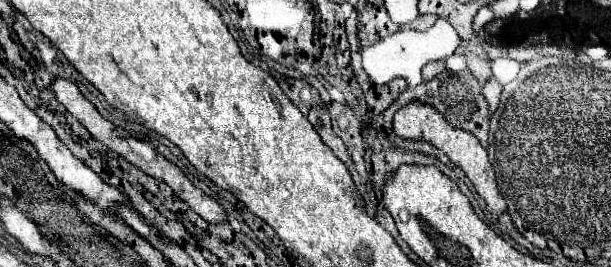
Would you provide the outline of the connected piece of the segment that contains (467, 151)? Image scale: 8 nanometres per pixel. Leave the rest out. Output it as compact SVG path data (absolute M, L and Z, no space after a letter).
M411 101L411 105L401 107L395 113L393 131L399 137L405 137L405 139L423 139L423 141L429 141L435 147L439 147L441 151L445 151L445 155L457 167L461 167L465 171L465 175L473 181L475 191L485 199L485 203L489 205L489 211L495 213L495 215L499 215L499 213L505 211L505 199L497 191L497 181L495 181L493 167L491 167L489 159L487 159L487 151L481 147L481 143L477 141L477 137L473 137L473 133L461 131L461 129L453 129L453 125L449 125L445 121L445 117L441 117L441 113L437 113L437 109L433 109L431 105L415 103L415 101Z

